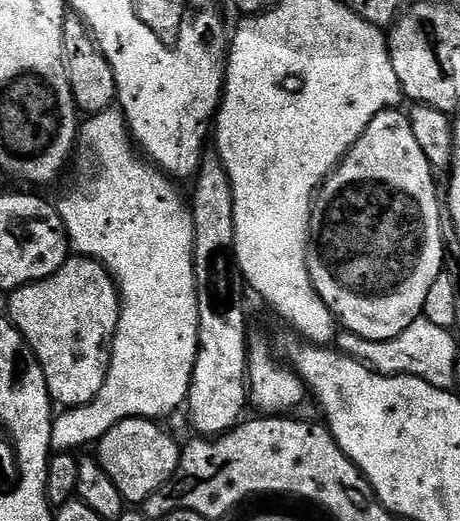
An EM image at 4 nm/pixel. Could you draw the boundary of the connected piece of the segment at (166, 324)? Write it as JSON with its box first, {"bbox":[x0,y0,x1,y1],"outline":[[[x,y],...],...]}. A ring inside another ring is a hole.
{"bbox":[50,108,198,452],"outline":[[[111,108],[99,114],[89,115],[79,125],[78,140],[76,143],[76,162],[78,158],[78,190],[74,190],[62,203],[57,203],[58,215],[66,229],[66,241],[70,243],[70,249],[75,255],[83,258],[93,258],[100,263],[114,278],[114,284],[118,287],[118,297],[122,303],[122,311],[118,317],[118,327],[114,333],[114,341],[110,351],[110,367],[104,380],[104,388],[96,392],[96,396],[88,404],[83,406],[71,406],[54,414],[52,423],[52,436],[50,437],[50,449],[54,452],[78,452],[81,446],[93,447],[106,433],[108,428],[116,428],[120,420],[129,418],[148,418],[151,420],[166,420],[169,414],[181,411],[186,405],[186,397],[190,391],[190,381],[194,375],[196,364],[196,352],[198,351],[198,301],[196,300],[196,280],[194,279],[194,221],[190,215],[190,208],[185,197],[178,195],[178,190],[173,181],[163,174],[157,166],[140,157],[139,151],[130,137],[130,130],[126,126],[126,118],[121,109]]]}

